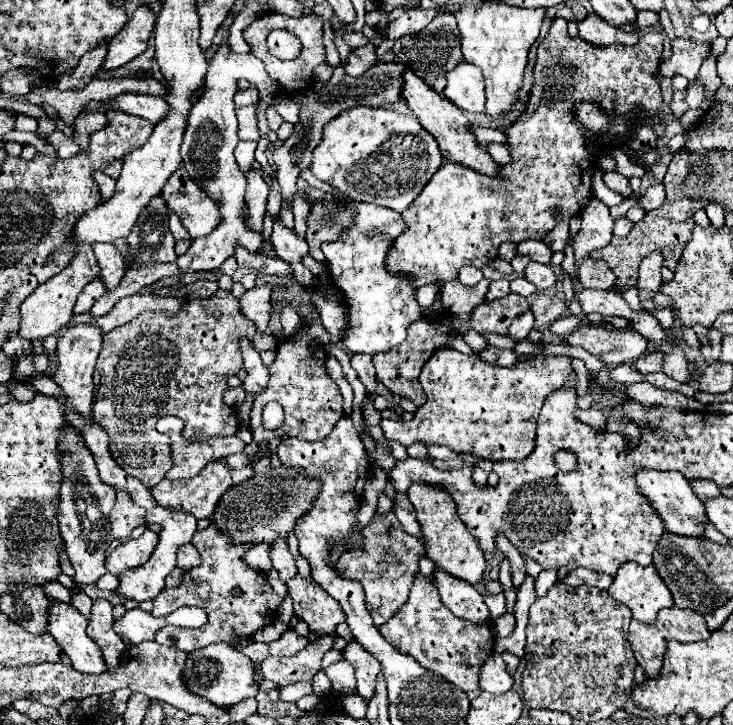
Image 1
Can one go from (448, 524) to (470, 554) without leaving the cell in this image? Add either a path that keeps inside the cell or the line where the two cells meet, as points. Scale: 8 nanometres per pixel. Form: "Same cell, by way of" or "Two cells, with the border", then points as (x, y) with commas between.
Same cell, by way of (472, 550)

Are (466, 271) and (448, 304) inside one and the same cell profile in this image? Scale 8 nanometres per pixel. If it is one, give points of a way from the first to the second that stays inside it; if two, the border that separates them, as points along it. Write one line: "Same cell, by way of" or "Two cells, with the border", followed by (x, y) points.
Two cells, with the border (457, 279), (459, 280), (459, 282), (461, 282), (461, 284), (464, 284), (465, 286), (475, 286), (475, 284), (478, 284), (484, 277)

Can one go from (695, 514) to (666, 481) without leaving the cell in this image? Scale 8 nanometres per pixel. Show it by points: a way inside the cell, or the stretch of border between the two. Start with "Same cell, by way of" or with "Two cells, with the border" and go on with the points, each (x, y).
Same cell, by way of (687, 502)

